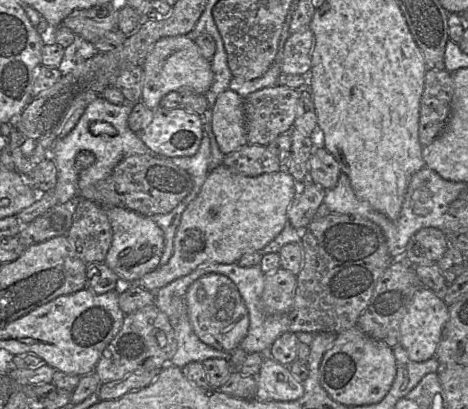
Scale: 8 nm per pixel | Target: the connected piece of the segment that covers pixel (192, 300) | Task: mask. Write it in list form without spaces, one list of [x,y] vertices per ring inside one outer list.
[[[210,273],[195,280],[187,289],[186,306],[193,331],[214,349],[232,353],[248,333],[247,307],[237,286],[225,275]]]

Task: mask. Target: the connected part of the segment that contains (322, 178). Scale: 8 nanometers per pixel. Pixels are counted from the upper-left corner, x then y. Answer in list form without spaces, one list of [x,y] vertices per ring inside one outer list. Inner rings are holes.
[[[325,147],[313,151],[309,161],[310,181],[330,190],[337,185],[341,172],[339,163]]]

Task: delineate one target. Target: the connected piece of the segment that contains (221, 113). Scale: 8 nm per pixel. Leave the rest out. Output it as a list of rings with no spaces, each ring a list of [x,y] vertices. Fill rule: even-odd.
[[[231,89],[222,92],[212,108],[212,130],[219,149],[228,155],[246,145],[243,98]]]

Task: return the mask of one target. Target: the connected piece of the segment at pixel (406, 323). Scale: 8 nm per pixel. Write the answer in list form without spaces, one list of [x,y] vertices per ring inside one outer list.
[[[420,287],[413,295],[400,324],[399,344],[405,349],[410,360],[423,362],[435,357],[442,332],[449,319],[449,306],[433,290]]]

